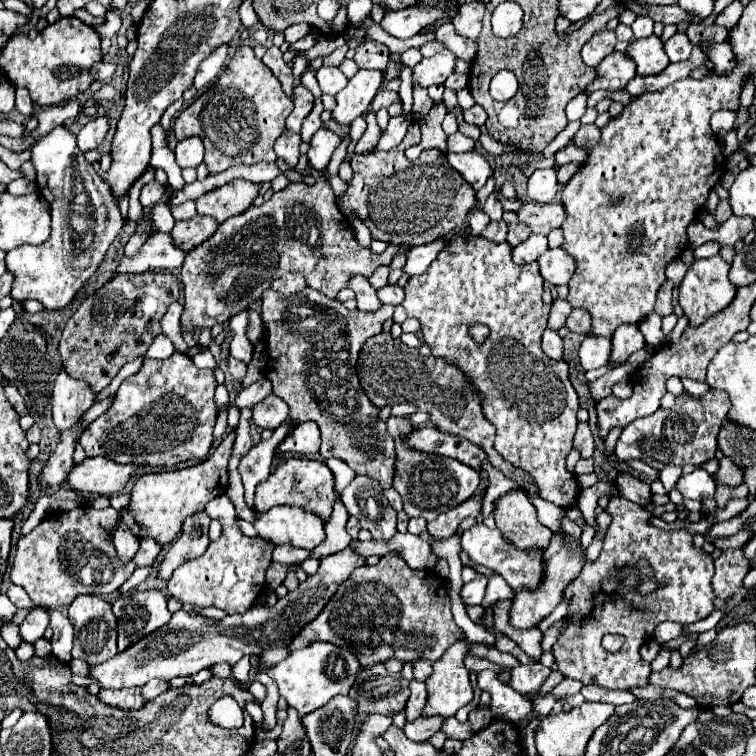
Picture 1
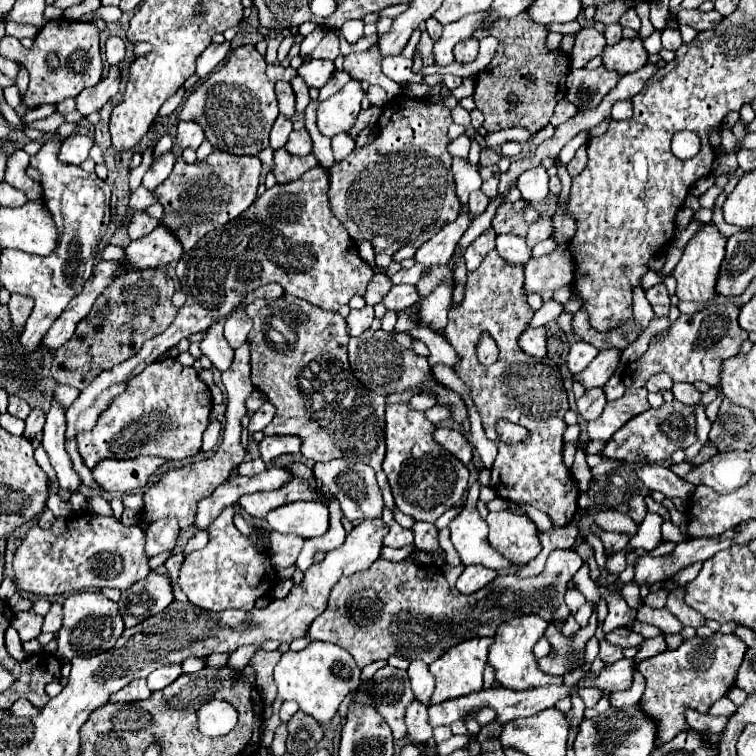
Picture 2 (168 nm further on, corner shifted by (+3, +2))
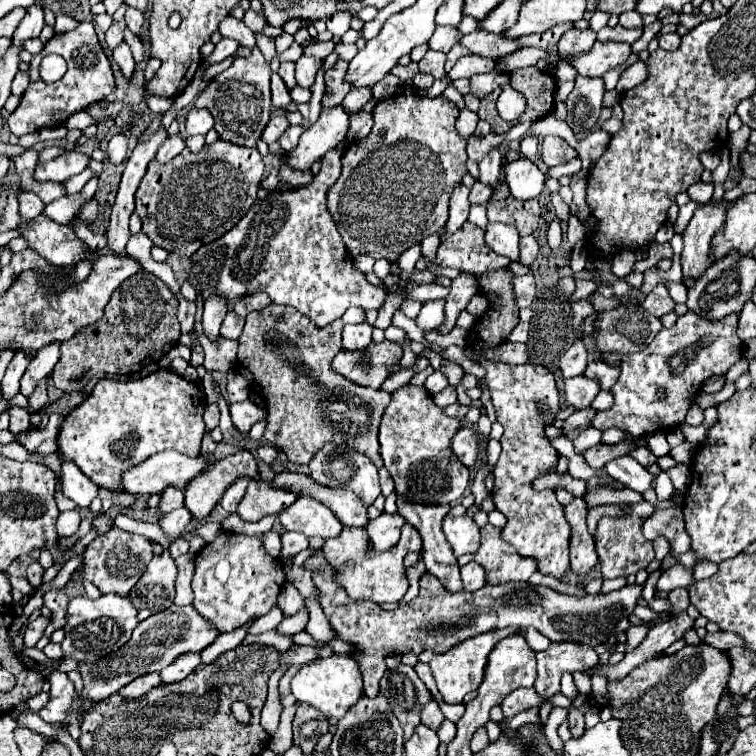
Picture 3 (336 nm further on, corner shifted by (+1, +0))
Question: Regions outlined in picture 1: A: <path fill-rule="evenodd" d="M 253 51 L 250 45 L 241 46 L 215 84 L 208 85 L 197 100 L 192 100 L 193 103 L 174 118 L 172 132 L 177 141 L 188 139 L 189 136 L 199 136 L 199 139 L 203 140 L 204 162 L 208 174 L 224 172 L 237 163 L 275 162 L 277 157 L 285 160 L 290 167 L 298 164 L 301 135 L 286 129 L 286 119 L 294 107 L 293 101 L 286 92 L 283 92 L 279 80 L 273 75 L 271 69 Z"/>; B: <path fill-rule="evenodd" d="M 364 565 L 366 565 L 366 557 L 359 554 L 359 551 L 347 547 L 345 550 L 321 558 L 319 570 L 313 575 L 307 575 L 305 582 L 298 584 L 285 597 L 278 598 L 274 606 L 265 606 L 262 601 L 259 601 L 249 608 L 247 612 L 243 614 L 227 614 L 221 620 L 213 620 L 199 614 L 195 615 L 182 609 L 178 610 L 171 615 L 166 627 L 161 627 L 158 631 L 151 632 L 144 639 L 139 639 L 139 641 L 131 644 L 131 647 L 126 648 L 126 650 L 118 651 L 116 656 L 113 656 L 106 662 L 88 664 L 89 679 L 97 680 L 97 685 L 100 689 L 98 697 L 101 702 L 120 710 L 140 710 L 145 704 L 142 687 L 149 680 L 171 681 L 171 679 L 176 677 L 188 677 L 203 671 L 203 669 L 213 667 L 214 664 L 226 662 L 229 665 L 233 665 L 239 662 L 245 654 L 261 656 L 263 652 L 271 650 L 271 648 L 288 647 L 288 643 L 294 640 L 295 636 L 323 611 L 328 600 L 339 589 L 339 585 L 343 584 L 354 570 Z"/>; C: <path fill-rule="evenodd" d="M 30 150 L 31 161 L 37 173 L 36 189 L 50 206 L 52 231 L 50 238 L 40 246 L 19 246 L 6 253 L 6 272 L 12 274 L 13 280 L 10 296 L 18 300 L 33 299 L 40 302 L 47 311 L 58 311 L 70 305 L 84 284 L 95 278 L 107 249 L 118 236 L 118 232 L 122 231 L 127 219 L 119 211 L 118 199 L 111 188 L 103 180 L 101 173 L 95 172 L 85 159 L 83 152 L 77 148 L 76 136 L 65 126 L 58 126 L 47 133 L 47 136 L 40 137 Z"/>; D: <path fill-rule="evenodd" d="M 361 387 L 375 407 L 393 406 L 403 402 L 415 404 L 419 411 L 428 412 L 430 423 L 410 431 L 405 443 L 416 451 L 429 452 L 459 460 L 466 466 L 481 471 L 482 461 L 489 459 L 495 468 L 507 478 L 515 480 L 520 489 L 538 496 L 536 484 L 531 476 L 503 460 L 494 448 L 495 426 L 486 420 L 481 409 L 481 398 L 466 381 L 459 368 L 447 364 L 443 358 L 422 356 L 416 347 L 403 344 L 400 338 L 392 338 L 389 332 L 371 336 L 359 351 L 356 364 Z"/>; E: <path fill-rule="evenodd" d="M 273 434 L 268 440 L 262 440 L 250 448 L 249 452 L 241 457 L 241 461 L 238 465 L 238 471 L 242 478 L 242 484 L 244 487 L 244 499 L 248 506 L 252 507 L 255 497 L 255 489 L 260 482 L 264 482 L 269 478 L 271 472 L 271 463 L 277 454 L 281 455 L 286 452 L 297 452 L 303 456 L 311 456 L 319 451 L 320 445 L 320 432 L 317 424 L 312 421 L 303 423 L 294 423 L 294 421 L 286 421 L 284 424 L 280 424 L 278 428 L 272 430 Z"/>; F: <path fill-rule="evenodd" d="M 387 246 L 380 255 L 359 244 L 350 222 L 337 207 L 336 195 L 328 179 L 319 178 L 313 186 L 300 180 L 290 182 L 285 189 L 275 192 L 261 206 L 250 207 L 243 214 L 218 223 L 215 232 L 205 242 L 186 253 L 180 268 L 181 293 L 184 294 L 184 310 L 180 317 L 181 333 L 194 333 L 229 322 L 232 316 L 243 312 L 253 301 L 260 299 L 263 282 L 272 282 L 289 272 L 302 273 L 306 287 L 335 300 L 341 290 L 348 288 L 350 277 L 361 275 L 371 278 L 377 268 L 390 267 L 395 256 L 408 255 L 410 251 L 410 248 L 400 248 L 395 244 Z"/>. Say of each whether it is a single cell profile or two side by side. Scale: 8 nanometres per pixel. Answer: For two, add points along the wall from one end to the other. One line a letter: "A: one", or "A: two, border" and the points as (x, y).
A: two, border (286, 129), (274, 140), (273, 150), (277, 156)
B: two, border (141, 687), (120, 688), (100, 689)
C: one
D: two, border (429, 424), (435, 425), (442, 431), (464, 437), (472, 443), (476, 443), (488, 458)
E: two, border (296, 423), (276, 447), (276, 454)
F: one

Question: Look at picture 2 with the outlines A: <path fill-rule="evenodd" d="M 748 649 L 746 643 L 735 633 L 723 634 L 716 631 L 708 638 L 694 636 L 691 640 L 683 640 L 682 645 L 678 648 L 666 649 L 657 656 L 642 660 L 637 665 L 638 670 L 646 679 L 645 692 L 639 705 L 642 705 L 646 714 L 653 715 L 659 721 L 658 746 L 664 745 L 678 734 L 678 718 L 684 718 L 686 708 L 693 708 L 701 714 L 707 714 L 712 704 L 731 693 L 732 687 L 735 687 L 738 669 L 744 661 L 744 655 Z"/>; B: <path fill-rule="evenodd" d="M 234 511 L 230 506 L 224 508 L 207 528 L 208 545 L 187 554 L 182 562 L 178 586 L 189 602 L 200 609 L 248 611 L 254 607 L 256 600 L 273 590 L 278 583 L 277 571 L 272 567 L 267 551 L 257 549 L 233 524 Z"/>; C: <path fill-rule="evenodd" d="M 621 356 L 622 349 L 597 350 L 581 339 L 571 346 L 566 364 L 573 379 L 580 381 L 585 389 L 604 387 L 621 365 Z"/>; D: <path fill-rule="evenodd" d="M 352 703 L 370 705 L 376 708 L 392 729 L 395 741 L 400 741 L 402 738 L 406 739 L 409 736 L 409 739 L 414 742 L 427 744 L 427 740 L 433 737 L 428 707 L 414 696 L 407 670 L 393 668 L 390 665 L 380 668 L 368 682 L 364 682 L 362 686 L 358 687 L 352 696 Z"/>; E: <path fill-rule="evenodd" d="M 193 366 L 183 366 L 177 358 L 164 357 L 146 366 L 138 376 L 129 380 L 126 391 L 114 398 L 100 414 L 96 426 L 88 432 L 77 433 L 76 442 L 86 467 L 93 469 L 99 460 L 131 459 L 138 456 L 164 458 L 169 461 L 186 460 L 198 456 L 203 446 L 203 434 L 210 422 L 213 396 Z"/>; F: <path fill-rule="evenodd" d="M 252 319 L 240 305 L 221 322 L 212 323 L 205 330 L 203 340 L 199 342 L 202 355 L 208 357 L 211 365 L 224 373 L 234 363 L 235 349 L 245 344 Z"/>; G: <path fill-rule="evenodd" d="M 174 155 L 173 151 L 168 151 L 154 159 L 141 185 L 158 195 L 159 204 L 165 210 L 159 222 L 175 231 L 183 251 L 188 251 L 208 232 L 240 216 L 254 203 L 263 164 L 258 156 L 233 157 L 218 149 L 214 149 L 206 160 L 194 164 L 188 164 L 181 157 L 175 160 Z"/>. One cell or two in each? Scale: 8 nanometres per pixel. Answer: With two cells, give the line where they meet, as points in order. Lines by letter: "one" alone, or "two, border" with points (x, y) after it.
A: one
B: one
C: two, border (600, 350), (583, 370), (573, 375)
D: two, border (415, 697), (404, 710), (404, 723), (408, 735)
E: one
F: two, border (223, 321), (222, 337), (234, 349)
G: two, border (176, 160), (171, 172), (153, 191)

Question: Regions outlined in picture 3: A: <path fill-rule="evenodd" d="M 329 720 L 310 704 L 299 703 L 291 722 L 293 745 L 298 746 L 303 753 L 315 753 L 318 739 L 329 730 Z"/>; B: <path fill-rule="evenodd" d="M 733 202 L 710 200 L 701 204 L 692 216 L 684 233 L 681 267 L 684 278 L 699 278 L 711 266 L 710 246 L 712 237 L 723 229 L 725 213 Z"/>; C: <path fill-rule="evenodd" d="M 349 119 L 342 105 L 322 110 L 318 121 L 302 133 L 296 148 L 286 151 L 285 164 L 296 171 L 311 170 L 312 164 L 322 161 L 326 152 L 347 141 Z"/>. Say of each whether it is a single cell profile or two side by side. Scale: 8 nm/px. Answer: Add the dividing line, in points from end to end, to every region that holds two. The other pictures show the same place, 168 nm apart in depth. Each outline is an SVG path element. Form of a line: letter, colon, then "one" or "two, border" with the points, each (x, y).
A: one
B: one
C: one

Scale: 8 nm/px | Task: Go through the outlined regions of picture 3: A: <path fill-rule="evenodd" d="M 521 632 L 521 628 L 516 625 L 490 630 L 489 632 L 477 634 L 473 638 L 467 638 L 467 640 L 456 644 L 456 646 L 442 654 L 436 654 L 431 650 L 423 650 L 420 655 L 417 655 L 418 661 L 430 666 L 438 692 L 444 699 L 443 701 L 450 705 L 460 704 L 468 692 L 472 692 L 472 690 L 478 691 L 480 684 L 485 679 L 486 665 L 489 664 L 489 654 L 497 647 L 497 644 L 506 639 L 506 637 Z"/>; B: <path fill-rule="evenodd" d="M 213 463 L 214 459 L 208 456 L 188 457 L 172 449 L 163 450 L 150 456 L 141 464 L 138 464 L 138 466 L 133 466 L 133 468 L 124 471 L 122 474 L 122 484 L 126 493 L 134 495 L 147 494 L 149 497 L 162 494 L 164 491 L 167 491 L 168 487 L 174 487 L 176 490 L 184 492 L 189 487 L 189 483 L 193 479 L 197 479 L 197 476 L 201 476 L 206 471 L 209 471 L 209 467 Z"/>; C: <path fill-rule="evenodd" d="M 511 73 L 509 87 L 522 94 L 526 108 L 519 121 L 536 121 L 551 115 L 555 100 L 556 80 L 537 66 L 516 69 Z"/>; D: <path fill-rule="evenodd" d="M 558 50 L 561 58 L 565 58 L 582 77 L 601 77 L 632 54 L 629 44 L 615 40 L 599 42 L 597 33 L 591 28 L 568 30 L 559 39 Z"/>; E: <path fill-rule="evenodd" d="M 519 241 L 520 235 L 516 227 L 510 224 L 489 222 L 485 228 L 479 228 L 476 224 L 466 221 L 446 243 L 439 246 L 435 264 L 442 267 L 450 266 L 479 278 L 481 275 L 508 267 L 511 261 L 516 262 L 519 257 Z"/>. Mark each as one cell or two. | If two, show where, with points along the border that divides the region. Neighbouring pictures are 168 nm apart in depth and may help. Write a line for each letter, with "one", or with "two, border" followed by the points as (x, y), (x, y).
A: one
B: one
C: one
D: two, border (596, 38), (591, 47), (586, 51), (578, 52), (565, 58)
E: two, border (483, 228), (483, 241), (485, 244), (492, 251), (504, 255), (510, 261)

